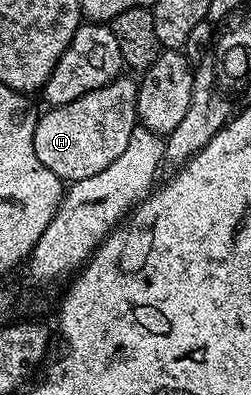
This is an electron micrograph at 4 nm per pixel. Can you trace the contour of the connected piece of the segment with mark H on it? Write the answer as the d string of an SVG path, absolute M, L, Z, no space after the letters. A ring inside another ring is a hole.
M122 75L116 77L111 83L83 95L66 105L54 105L46 108L37 118L35 127L35 155L39 155L39 163L47 167L62 182L72 183L79 179L91 179L91 175L99 175L103 167L115 163L119 155L123 155L123 150L127 148L127 143L131 143L131 135L134 129L138 128L137 119L137 87L138 82Z

